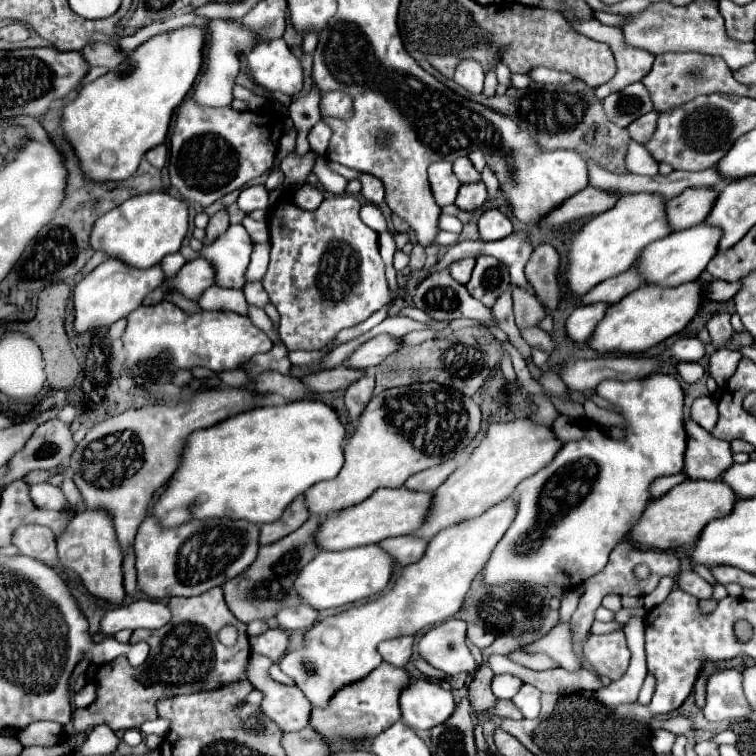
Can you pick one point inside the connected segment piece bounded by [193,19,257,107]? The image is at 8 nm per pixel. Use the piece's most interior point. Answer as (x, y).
(227, 39)

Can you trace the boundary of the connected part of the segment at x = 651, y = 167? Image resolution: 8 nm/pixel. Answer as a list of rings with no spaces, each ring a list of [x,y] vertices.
[[[629,141],[627,157],[625,157],[625,167],[631,173],[637,175],[657,175],[657,161],[651,159],[651,155],[645,153],[647,149],[635,141]]]

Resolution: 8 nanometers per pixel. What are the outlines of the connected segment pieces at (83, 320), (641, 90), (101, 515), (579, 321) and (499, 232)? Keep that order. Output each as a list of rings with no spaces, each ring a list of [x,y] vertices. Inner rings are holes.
[[[109,257],[99,267],[95,267],[91,273],[87,273],[81,283],[77,283],[73,291],[75,301],[75,331],[85,333],[97,327],[109,327],[117,319],[127,317],[131,311],[135,311],[147,293],[157,289],[165,281],[161,265],[153,265],[149,269],[137,269],[125,265],[121,259]]]
[[[633,83],[619,93],[613,93],[603,99],[603,109],[619,127],[627,127],[637,117],[653,111],[653,101],[643,83]]]
[[[105,509],[83,511],[73,517],[67,531],[57,539],[57,559],[61,567],[75,571],[83,579],[83,585],[91,595],[101,597],[113,605],[123,601],[125,597],[121,573],[123,553],[115,535],[113,517]]]
[[[591,303],[591,305],[577,307],[571,313],[571,317],[567,319],[569,339],[575,343],[585,343],[593,335],[597,323],[605,317],[607,307],[609,307],[609,303]]]
[[[485,209],[479,217],[479,233],[483,241],[499,241],[505,239],[513,231],[513,223],[507,215],[503,215],[499,209]]]

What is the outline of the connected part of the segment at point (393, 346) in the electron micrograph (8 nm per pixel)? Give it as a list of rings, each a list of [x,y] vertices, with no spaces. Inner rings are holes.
[[[377,335],[371,341],[367,341],[365,345],[361,345],[347,361],[345,365],[355,367],[355,369],[371,369],[375,365],[379,365],[385,357],[389,357],[391,353],[399,351],[403,347],[401,339],[393,337],[393,335]]]

